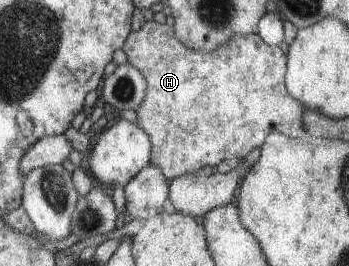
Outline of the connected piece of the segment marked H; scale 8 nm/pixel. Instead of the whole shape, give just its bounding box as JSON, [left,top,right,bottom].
[121,20,306,179]

